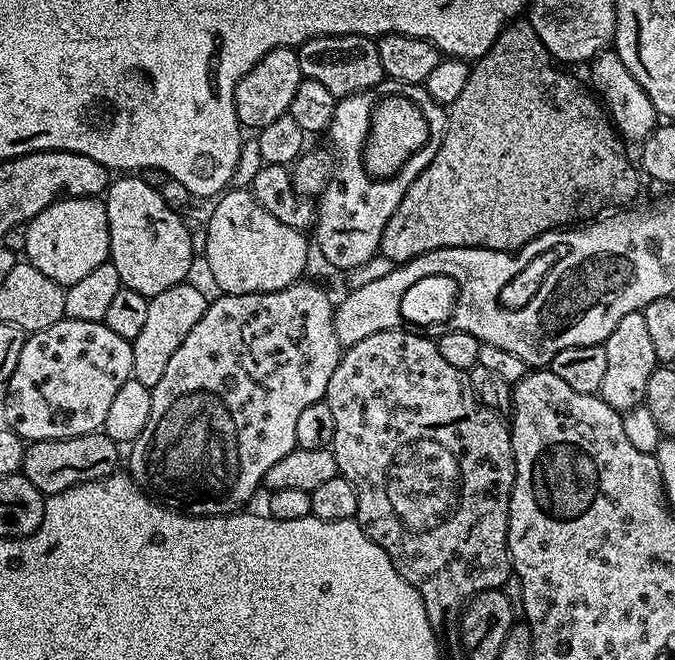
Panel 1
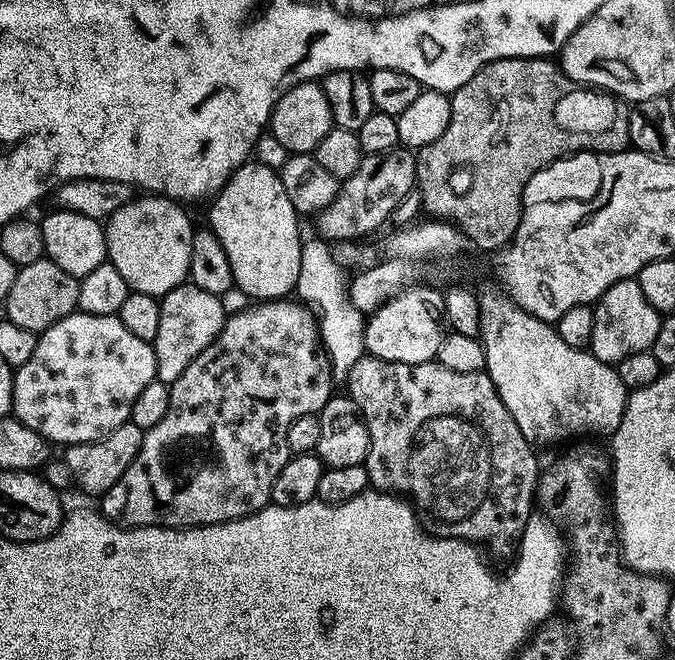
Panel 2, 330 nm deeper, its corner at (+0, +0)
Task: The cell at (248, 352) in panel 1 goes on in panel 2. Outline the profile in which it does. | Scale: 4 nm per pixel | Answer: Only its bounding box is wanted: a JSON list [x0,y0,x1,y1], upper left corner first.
[98,298,334,528]

